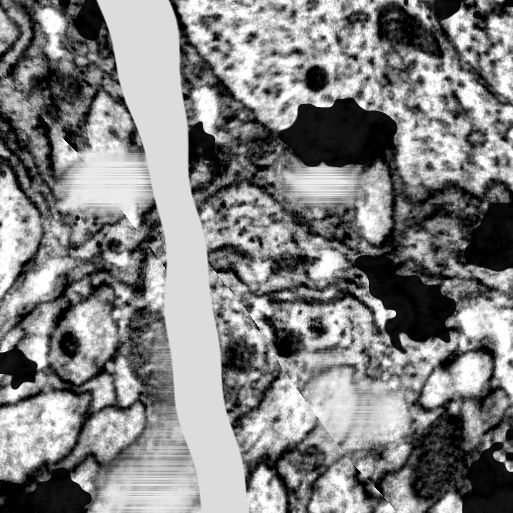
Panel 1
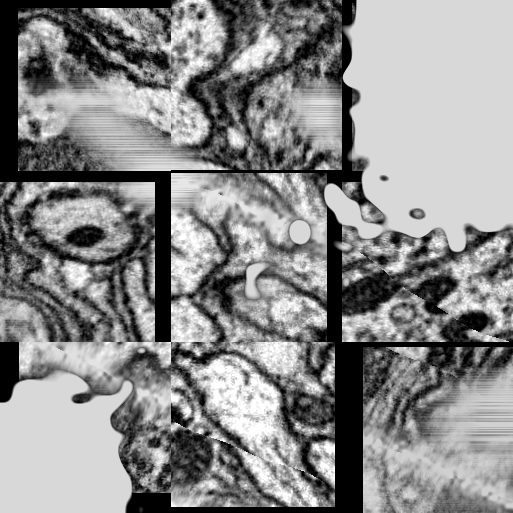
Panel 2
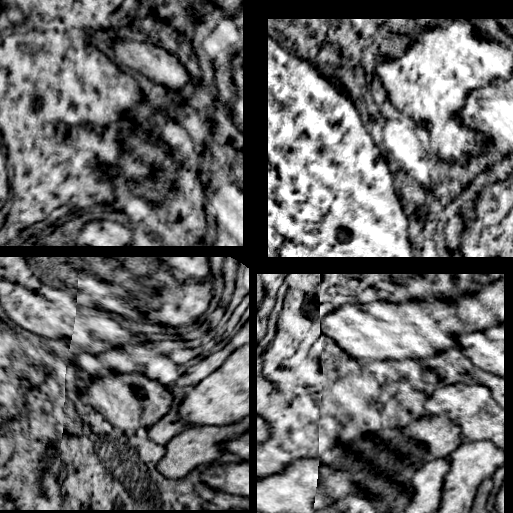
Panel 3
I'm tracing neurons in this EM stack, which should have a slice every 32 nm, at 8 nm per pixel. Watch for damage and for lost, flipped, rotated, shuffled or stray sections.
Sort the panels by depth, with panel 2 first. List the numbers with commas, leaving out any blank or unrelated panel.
2, 1, 3

